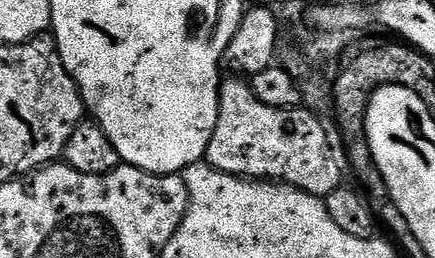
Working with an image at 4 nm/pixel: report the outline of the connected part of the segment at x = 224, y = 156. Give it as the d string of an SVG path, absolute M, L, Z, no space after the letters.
M225 78L220 84L218 121L210 137L206 162L231 175L288 183L321 197L341 187L345 182L346 159L337 144L336 147L332 144L320 120L323 118L311 109L274 109L262 105L252 92L251 82L240 79Z

